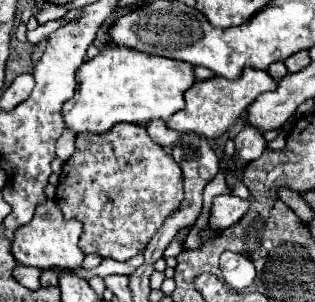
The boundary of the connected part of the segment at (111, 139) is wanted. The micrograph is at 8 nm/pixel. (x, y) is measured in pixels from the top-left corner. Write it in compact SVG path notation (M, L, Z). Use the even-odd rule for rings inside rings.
M117 124L111 132L103 134L79 134L73 156L63 164L63 172L57 184L57 204L65 218L75 218L83 224L79 248L85 254L99 254L101 258L113 258L125 262L141 254L163 220L179 208L183 200L183 174L175 160L155 144L143 126Z

